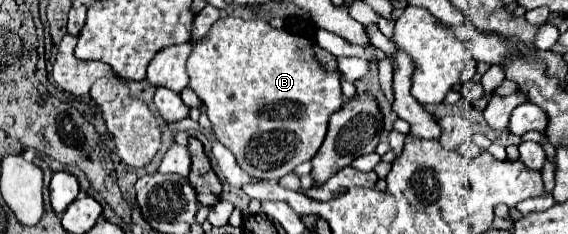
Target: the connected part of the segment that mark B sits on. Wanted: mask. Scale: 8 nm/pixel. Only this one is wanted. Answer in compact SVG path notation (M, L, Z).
M235 16L219 18L207 36L193 42L187 72L191 88L207 106L207 116L219 142L233 152L237 164L247 174L261 180L279 180L297 164L313 160L325 140L329 118L345 104L337 56L323 50L315 38L275 28L265 20L243 20Z

